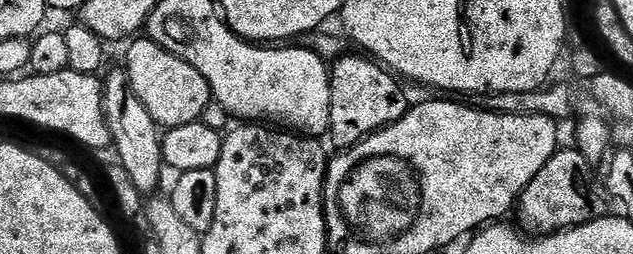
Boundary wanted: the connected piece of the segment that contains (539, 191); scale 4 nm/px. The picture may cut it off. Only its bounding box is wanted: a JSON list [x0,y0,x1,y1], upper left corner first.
[514,148,598,237]

